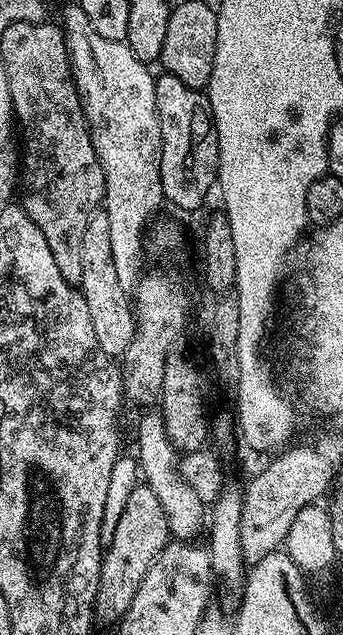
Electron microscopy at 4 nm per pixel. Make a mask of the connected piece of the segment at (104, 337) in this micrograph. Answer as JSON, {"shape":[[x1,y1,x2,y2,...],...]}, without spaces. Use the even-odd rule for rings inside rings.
{"shape":[[102,211,89,215,86,231,82,235,82,279,78,288,86,299,90,324,94,327,94,339,98,339,98,347,102,347,102,351,106,351,110,358,122,358,136,334,134,301,129,290,124,289,122,283,118,283,114,254,110,247,110,219]]}

